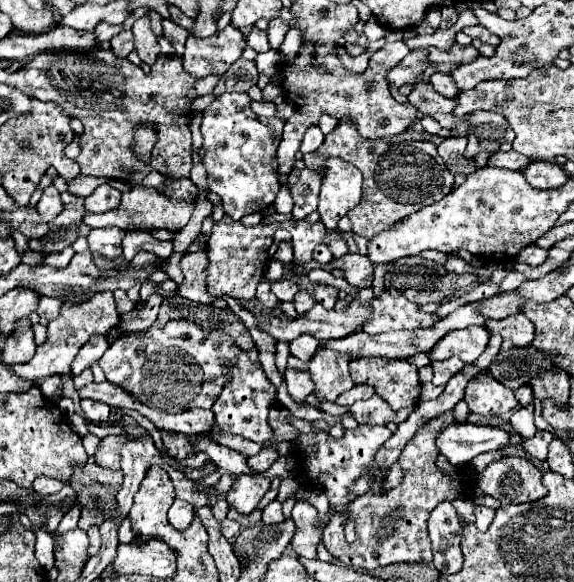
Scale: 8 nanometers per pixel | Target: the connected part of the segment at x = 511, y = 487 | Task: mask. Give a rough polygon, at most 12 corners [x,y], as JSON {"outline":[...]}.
{"outline":[[502,457],[478,487],[504,503],[546,495],[542,471],[526,457]]}

